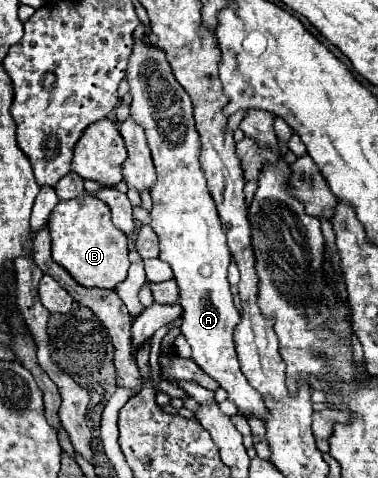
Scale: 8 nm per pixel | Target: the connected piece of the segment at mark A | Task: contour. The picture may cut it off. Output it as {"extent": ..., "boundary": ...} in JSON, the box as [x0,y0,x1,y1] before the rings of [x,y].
{"extent":[126,38,268,420],"boundary":[[[144,38],[134,40],[126,80],[132,94],[130,116],[140,126],[146,126],[148,146],[158,172],[158,180],[150,190],[154,200],[150,226],[160,240],[160,260],[172,266],[174,278],[180,286],[180,304],[184,308],[180,330],[192,348],[192,360],[228,392],[228,400],[236,404],[238,414],[244,418],[256,416],[266,420],[268,410],[262,396],[246,380],[234,344],[234,328],[238,326],[240,312],[232,302],[226,278],[230,250],[220,228],[214,198],[208,192],[198,164],[200,138],[194,128],[190,96],[174,78],[166,52]]]}

